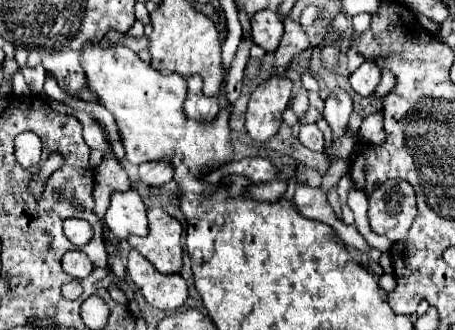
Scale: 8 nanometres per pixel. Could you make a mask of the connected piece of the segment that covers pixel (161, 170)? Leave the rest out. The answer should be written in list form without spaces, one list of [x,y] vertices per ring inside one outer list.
[[[167,160],[145,162],[145,164],[139,166],[139,176],[141,176],[143,182],[147,182],[151,186],[163,186],[163,184],[173,180],[171,162],[167,162]]]

